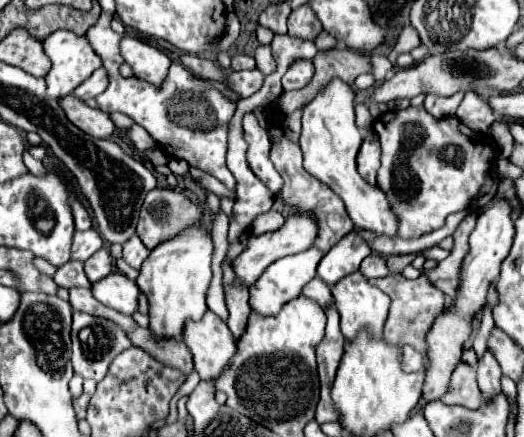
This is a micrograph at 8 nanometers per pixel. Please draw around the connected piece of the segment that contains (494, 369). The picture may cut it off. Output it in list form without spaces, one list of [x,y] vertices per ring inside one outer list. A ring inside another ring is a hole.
[[[485,350],[485,354],[477,360],[477,382],[479,382],[479,388],[481,388],[485,400],[489,400],[497,392],[501,392],[499,380],[501,380],[501,368],[499,368],[495,356],[491,354],[491,350]]]

